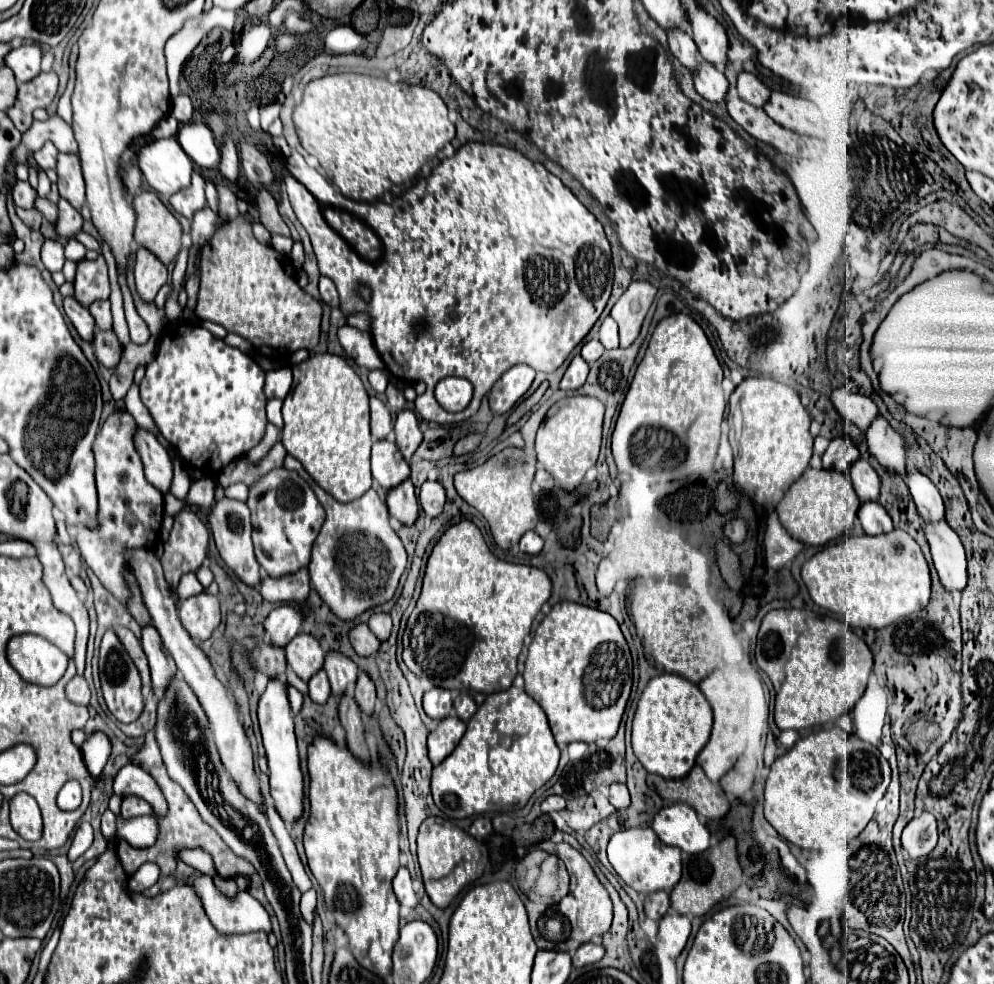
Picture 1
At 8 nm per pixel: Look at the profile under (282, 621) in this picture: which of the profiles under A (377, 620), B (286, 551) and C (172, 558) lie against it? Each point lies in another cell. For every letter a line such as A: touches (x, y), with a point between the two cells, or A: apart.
A: apart
B: apart
C: apart

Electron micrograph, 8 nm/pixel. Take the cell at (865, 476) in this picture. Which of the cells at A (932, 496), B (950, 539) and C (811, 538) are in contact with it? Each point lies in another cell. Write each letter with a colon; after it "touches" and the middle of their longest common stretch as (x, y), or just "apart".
A: apart
B: apart
C: touches (854, 488)

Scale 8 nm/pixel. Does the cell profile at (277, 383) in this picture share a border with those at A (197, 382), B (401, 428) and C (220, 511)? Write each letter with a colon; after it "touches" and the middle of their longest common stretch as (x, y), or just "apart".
A: touches (263, 386)
B: apart
C: apart

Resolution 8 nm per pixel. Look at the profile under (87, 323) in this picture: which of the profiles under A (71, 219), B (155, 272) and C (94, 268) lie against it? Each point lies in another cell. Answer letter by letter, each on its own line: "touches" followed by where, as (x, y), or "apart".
A: apart
B: apart
C: touches (80, 303)

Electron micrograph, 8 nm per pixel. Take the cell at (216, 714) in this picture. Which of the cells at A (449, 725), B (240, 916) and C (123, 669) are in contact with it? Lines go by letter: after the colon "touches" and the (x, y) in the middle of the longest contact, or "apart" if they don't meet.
A: apart
B: apart
C: apart

